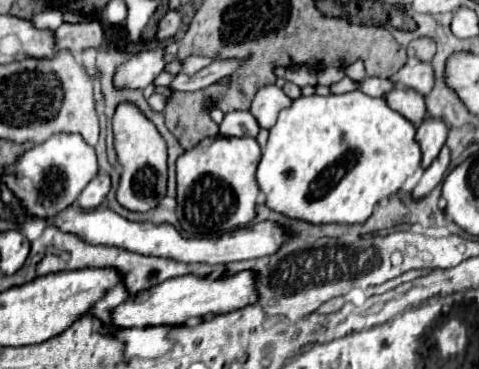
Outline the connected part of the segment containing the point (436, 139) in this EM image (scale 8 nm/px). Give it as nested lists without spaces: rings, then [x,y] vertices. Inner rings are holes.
[[[437,117],[423,119],[421,127],[417,129],[417,143],[421,145],[421,153],[423,153],[423,161],[421,161],[423,169],[427,169],[431,161],[439,155],[447,139],[447,131],[449,127],[443,123],[443,119],[437,119]]]

